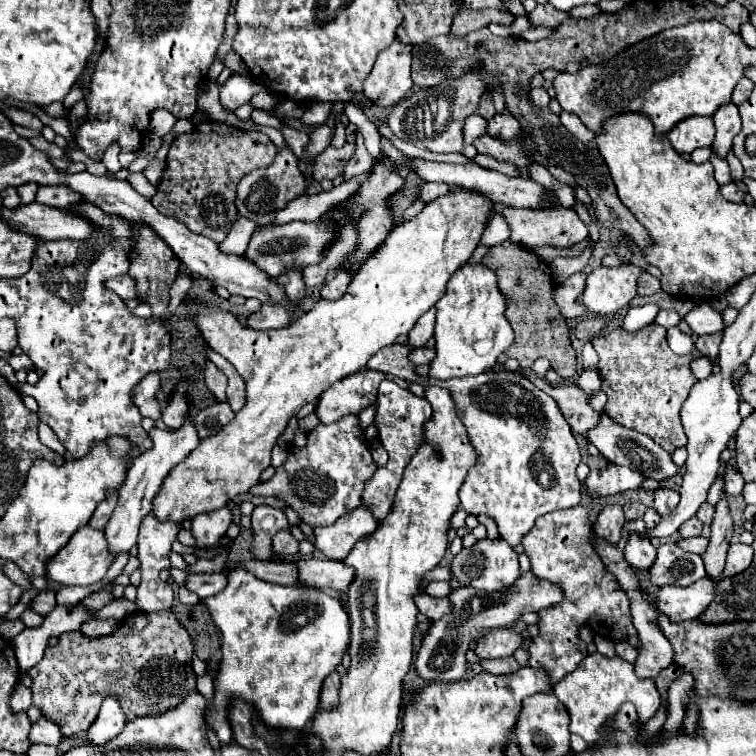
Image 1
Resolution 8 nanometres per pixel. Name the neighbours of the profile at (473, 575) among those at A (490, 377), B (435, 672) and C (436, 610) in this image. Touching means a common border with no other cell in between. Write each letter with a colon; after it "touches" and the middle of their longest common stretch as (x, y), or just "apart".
A: touches (507, 541)
B: touches (494, 589)
C: apart

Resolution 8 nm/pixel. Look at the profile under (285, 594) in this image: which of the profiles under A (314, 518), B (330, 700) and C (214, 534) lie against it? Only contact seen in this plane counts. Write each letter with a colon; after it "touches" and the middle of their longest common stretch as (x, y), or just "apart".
A: apart
B: touches (322, 687)
C: apart

